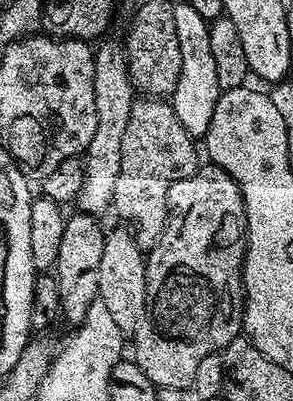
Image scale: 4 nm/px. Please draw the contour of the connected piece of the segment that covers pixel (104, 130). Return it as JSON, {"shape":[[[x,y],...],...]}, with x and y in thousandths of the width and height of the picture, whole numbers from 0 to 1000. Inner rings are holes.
{"shape":[[[345,102],[324,117],[328,167],[321,170],[321,259],[328,262],[328,317],[300,372],[283,387],[287,466],[266,496],[283,531],[341,539],[355,521],[382,514],[389,459],[403,459],[403,419],[416,419],[416,329],[430,329],[430,299],[444,299],[444,269],[457,252],[457,217],[437,197],[437,150],[423,142],[420,112]]]}

